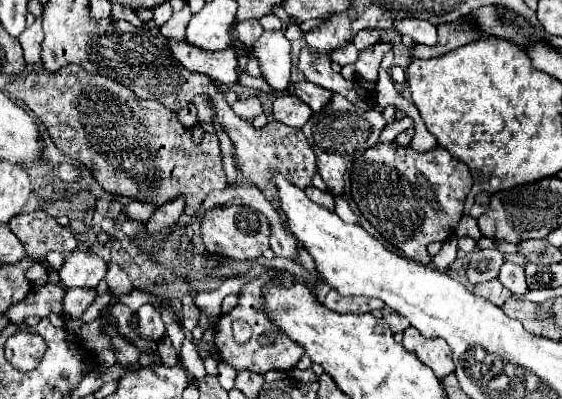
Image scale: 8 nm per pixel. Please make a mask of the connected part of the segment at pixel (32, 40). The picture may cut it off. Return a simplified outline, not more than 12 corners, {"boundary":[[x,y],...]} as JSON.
{"boundary":[[42,16],[18,38],[28,64],[40,62]]}

